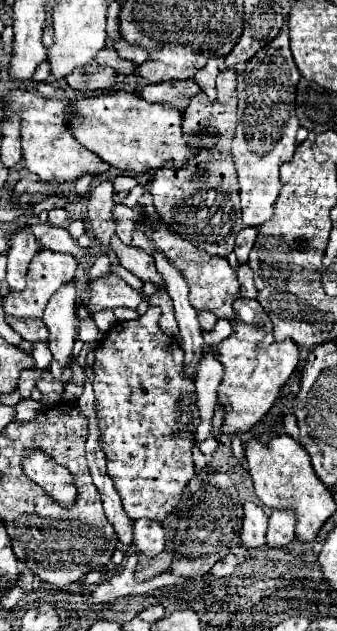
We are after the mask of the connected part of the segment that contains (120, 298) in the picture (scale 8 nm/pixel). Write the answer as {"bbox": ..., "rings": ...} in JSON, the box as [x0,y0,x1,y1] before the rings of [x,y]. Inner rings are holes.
{"bbox":[87,273,143,313],"rings":[[[115,273],[107,277],[99,277],[87,283],[87,309],[91,313],[101,309],[117,309],[117,307],[131,307],[137,309],[139,301],[143,299],[141,291],[131,289],[121,277]]]}

